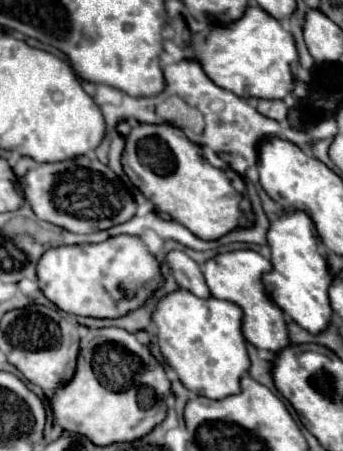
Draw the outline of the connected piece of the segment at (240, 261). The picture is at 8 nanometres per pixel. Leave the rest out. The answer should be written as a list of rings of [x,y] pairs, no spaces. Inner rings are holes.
[[[253,250],[227,252],[223,256],[219,254],[217,258],[211,258],[209,262],[203,264],[203,274],[205,274],[207,286],[213,294],[213,298],[227,300],[227,302],[233,302],[233,304],[243,308],[243,312],[245,312],[243,336],[247,338],[247,342],[259,350],[267,350],[271,354],[277,354],[279,350],[289,346],[291,340],[287,334],[287,322],[285,322],[283,310],[265,292],[265,286],[261,280],[263,274],[267,274],[271,270],[273,270],[271,262]]]

